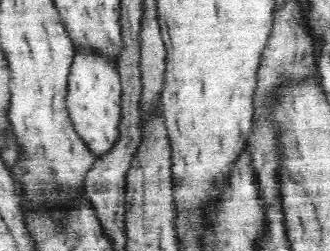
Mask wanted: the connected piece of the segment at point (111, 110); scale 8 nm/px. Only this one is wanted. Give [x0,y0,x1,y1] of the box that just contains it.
[67,51,122,161]

